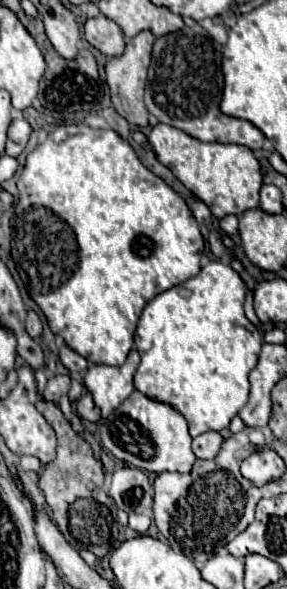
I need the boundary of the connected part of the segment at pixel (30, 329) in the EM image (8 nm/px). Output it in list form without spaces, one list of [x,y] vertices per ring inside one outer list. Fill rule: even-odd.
[[[28,312],[28,318],[26,318],[26,332],[28,332],[28,336],[32,336],[34,340],[38,340],[40,338],[40,334],[42,334],[42,322],[40,322],[40,316],[36,314],[36,312]]]

